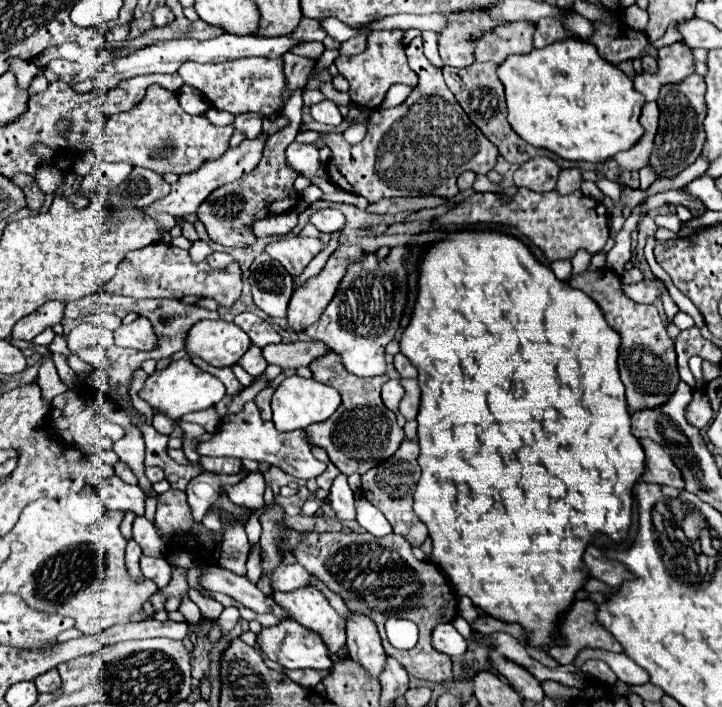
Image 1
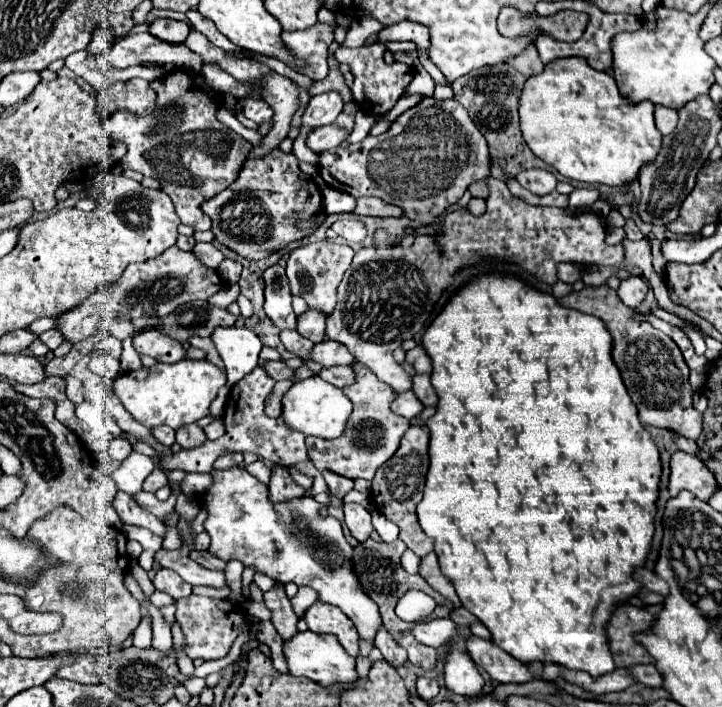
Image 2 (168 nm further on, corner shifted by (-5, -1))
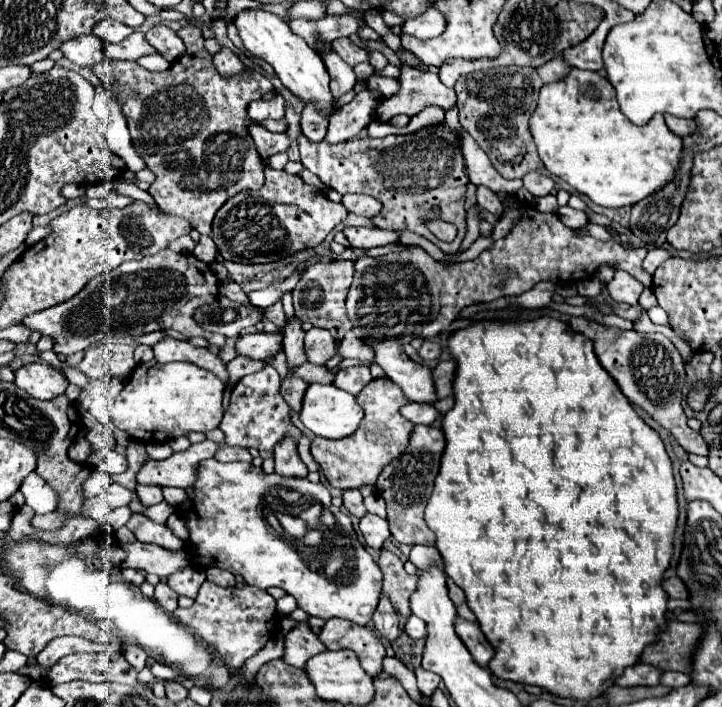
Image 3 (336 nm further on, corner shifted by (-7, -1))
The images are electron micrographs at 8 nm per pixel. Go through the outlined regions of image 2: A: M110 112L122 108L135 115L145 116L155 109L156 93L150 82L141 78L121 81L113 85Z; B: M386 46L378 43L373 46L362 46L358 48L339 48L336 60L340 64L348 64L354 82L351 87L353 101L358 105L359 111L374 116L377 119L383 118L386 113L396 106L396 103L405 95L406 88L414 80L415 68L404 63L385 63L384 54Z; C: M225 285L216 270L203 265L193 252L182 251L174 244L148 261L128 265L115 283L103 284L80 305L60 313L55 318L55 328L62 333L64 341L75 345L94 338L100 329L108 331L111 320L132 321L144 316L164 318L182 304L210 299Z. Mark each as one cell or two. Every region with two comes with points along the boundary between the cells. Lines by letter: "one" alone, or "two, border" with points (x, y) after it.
A: one
B: one
C: one

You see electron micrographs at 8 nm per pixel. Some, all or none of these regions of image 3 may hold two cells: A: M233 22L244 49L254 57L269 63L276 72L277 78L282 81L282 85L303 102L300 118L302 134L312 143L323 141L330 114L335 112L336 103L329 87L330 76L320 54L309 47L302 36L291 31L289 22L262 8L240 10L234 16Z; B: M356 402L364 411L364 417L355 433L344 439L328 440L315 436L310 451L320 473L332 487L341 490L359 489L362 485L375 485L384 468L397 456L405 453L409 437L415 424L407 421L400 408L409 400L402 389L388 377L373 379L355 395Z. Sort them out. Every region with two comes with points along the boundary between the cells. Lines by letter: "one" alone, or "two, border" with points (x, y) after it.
A: two, border (303, 104), (312, 102), (319, 109), (329, 114)
B: one

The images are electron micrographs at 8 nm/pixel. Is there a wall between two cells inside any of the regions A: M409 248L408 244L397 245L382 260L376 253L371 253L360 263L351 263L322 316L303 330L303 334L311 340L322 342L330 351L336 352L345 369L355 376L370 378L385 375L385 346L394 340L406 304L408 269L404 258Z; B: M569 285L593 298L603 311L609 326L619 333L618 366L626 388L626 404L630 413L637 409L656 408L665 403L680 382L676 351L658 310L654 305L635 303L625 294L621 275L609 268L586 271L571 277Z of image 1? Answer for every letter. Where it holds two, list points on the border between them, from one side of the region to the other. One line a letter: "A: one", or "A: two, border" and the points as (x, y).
A: one
B: one

